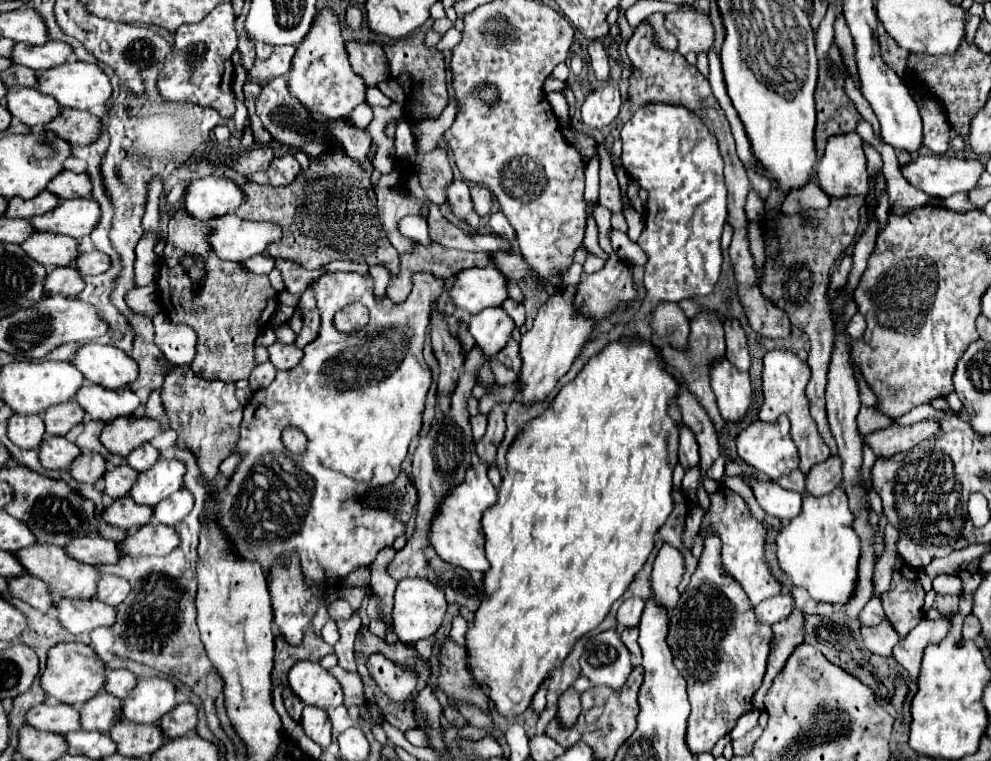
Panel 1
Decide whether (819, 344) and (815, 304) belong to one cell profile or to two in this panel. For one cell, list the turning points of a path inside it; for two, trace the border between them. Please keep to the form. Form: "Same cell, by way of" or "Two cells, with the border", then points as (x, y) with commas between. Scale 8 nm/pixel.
Same cell, by way of (816, 343)

